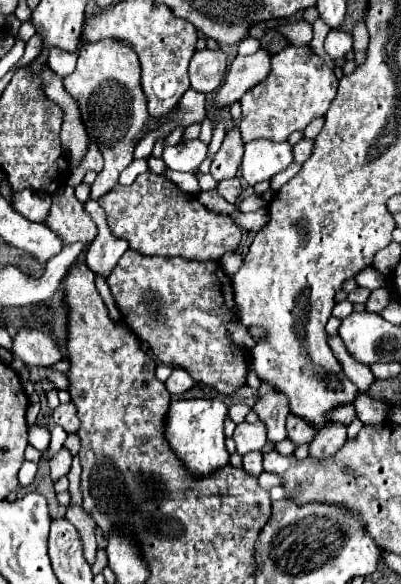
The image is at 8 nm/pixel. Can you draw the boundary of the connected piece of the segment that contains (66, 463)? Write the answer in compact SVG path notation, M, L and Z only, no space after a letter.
M63 447L51 461L49 461L49 465L51 465L51 479L53 479L53 483L55 481L59 481L61 477L65 477L67 473L69 473L69 469L71 469L71 453Z

